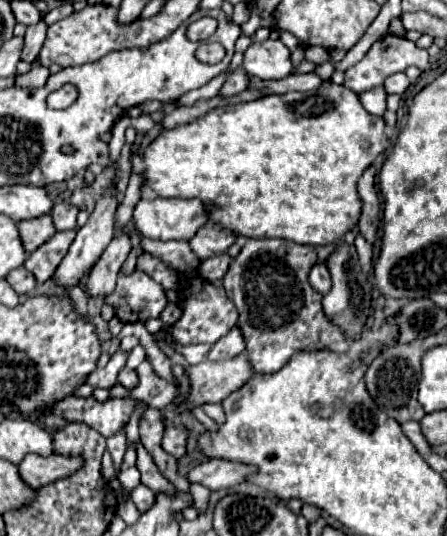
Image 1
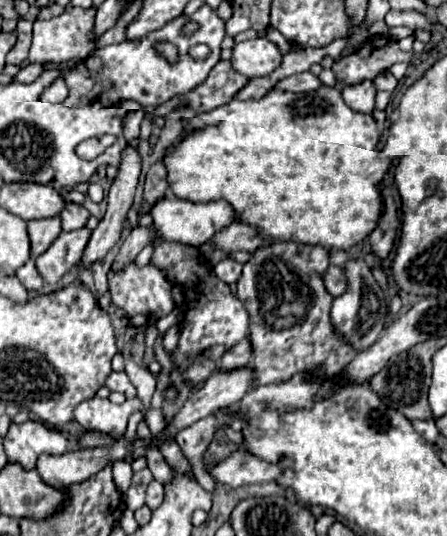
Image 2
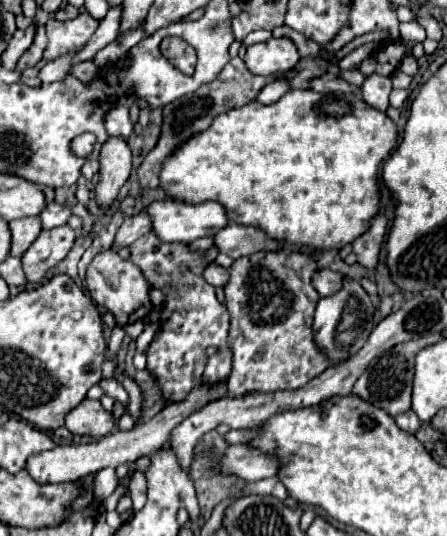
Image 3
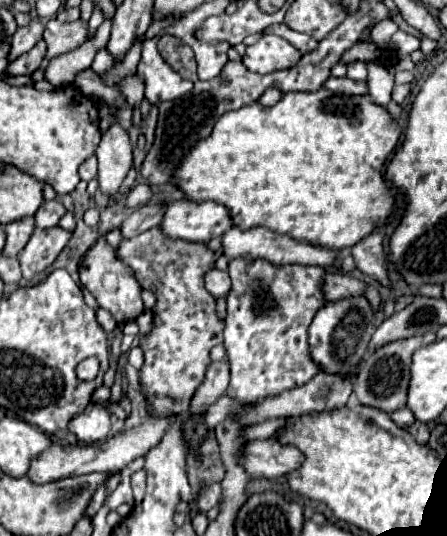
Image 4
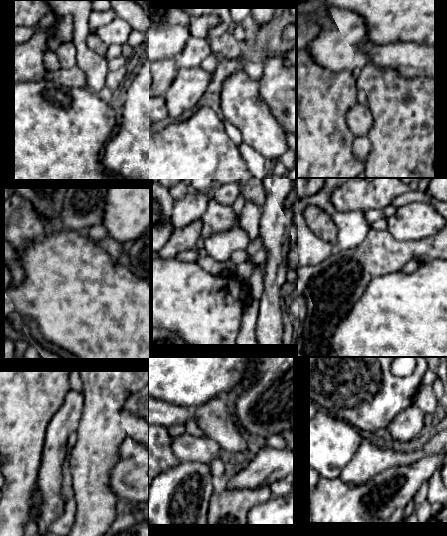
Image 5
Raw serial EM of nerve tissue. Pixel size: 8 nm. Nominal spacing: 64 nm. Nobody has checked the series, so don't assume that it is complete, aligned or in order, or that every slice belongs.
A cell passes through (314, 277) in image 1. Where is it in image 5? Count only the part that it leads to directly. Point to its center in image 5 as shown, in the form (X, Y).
(186, 448)

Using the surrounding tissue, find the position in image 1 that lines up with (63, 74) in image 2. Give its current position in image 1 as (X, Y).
(76, 75)

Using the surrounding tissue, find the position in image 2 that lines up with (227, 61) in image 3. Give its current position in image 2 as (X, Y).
(214, 60)

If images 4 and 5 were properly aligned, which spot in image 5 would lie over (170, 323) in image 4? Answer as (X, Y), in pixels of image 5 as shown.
(310, 152)

